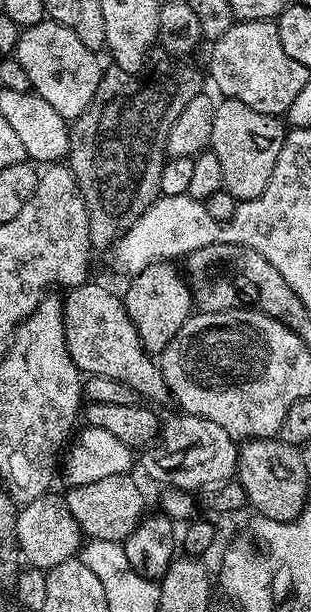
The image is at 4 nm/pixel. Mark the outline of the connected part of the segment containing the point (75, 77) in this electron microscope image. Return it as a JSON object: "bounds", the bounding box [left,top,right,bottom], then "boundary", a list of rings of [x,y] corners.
{"bounds":[16,20,104,122],"boundary":[[[41,20],[36,26],[21,29],[18,38],[16,59],[20,62],[20,66],[24,66],[31,89],[37,92],[40,98],[44,98],[48,106],[54,107],[56,114],[60,114],[68,122],[78,119],[78,115],[92,102],[96,86],[100,86],[104,64],[98,61],[98,57],[99,53],[84,46],[72,28],[58,24],[55,20]]]}

